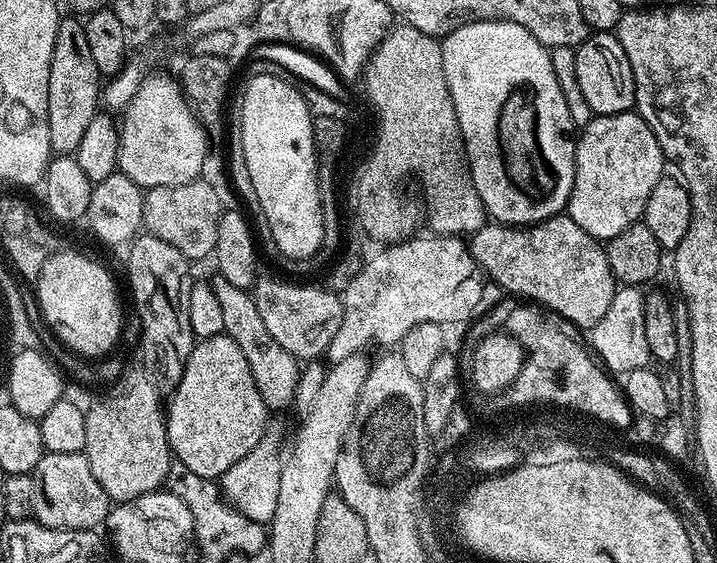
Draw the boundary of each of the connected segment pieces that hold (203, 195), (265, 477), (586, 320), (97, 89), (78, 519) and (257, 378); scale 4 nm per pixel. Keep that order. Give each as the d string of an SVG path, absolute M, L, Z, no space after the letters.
M201 178L185 184L149 188L144 194L143 227L151 235L170 242L174 250L178 250L192 262L202 259L203 256L211 257L216 250L222 205L215 186L207 184L206 180Z
M276 416L271 417L257 446L254 446L254 449L250 450L249 454L246 454L246 457L241 458L234 466L230 466L218 482L225 501L237 512L256 523L271 523L275 507L278 506L279 479L283 464L279 450L283 432L283 420Z
M567 214L527 226L489 222L470 236L471 254L491 283L516 296L512 298L535 302L584 330L591 330L606 314L618 287L604 249L601 241L586 234Z
M65 15L58 26L58 38L54 38L54 54L50 58L48 125L53 153L76 153L86 126L90 126L90 118L96 116L101 104L102 77L98 66L94 66L94 57L90 55L84 25L75 15Z
M45 452L30 475L34 482L32 516L42 526L77 532L83 528L96 530L105 523L110 501L106 490L98 486L98 478L94 478L94 473L90 471L90 462L83 452L78 454Z
M218 274L211 277L210 283L218 297L218 307L222 309L223 335L229 336L238 346L238 350L246 354L246 362L250 362L250 374L254 374L254 382L258 386L258 394L262 394L264 405L270 410L291 409L300 378L301 365L298 360L270 336L261 315L255 309L253 293L249 289L230 286L230 282L226 282Z

